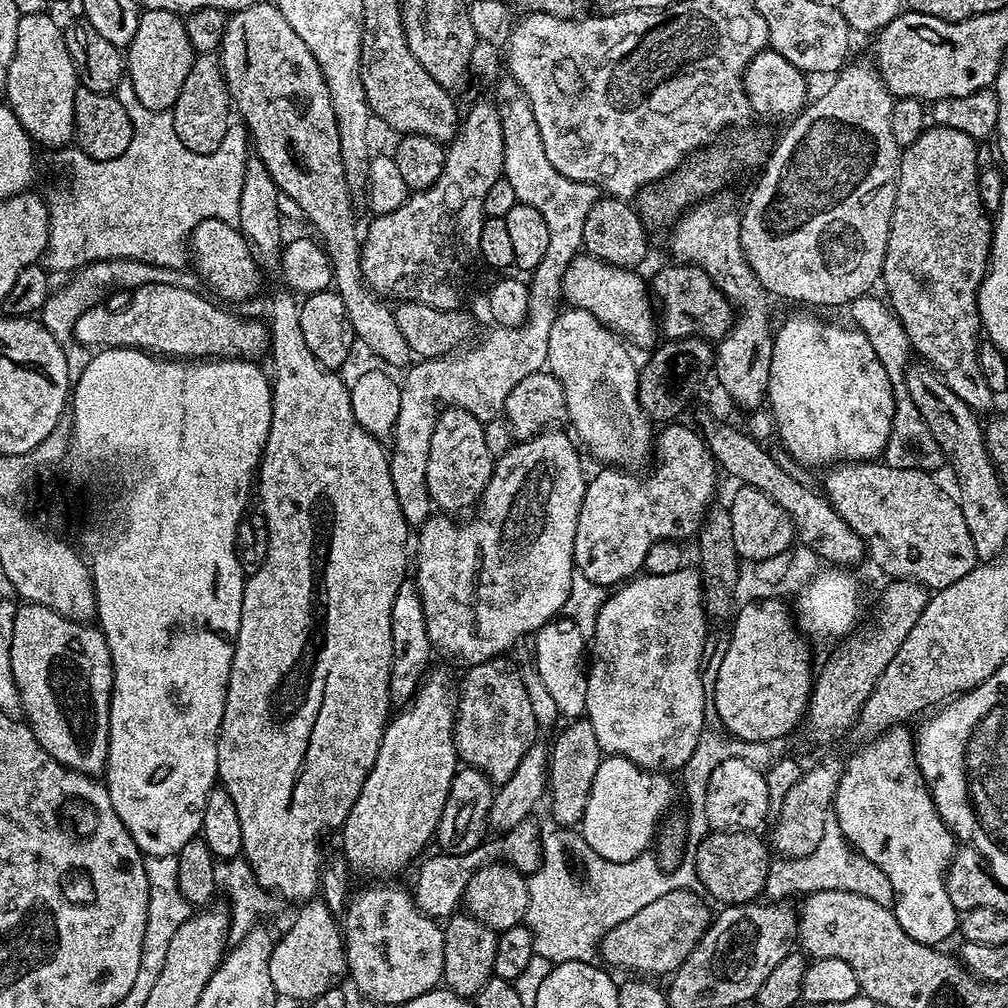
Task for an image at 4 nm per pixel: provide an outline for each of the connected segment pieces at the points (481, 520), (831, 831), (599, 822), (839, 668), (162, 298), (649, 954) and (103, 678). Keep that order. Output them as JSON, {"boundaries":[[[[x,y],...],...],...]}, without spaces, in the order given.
{"boundaries":[[[[545,430],[538,433],[536,436],[531,436],[529,440],[521,440],[519,442],[513,443],[509,451],[495,461],[492,477],[490,478],[490,482],[486,486],[484,495],[480,497],[479,505],[475,509],[475,512],[477,511],[476,517],[474,517],[473,520],[468,520],[465,522],[465,524],[459,524],[459,522],[456,521],[459,519],[453,518],[451,515],[433,514],[428,517],[428,521],[426,521],[426,523],[419,525],[418,532],[420,532],[420,541],[418,541],[417,544],[415,541],[414,544],[414,576],[416,572],[416,577],[414,577],[414,583],[416,585],[416,589],[420,592],[420,597],[422,598],[422,610],[426,614],[426,634],[430,634],[430,642],[432,643],[432,647],[437,653],[439,653],[439,655],[441,652],[441,654],[444,656],[460,656],[460,660],[462,663],[464,663],[464,666],[481,664],[482,662],[486,662],[487,660],[495,660],[497,658],[503,657],[505,653],[507,653],[504,651],[506,651],[507,648],[514,647],[515,644],[518,643],[519,640],[527,634],[527,632],[529,632],[529,634],[537,633],[544,624],[550,623],[552,620],[555,620],[564,611],[564,603],[566,602],[566,598],[570,594],[570,586],[572,585],[572,577],[574,575],[574,565],[572,562],[572,559],[574,558],[574,534],[578,530],[578,514],[582,510],[582,498],[586,494],[588,485],[586,483],[586,475],[584,476],[584,464],[582,461],[580,461],[579,454],[576,453],[577,445],[574,443],[573,437],[569,435],[567,431],[565,431],[566,433],[552,431],[556,430]]],[[[829,827],[824,832],[822,842],[810,855],[799,857],[791,862],[780,862],[772,871],[769,871],[766,886],[763,893],[767,899],[774,902],[782,902],[789,899],[790,895],[800,892],[798,895],[812,895],[822,890],[842,889],[847,892],[856,892],[864,897],[869,897],[882,906],[892,908],[896,895],[878,866],[875,866],[860,852],[852,847],[844,836],[840,834],[837,827]]],[[[605,755],[598,774],[594,774],[586,814],[578,825],[579,831],[584,831],[587,851],[610,862],[628,862],[649,851],[665,819],[664,811],[671,806],[676,792],[678,796],[677,785],[675,788],[668,776],[660,770],[640,768],[630,758]]],[[[893,579],[888,582],[880,596],[880,617],[876,620],[876,629],[865,636],[853,635],[844,642],[849,644],[842,645],[836,656],[825,662],[821,672],[819,669],[806,713],[808,736],[814,743],[826,744],[856,724],[862,706],[876,689],[882,670],[890,666],[890,658],[898,654],[898,646],[902,646],[902,642],[906,642],[906,634],[914,630],[914,622],[922,618],[922,610],[926,610],[929,595],[929,589],[914,580]]],[[[146,284],[133,289],[132,300],[126,308],[111,311],[97,304],[82,312],[74,330],[75,341],[94,350],[111,350],[114,348],[131,348],[150,354],[181,359],[231,358],[236,359],[236,340],[240,338],[234,332],[234,320],[237,313],[220,308],[206,297],[178,285]]],[[[675,889],[643,907],[638,914],[619,922],[618,926],[614,926],[598,941],[599,959],[605,965],[613,964],[608,965],[613,969],[625,968],[628,974],[643,974],[648,978],[667,977],[680,969],[713,923],[704,905],[705,897],[696,894],[692,890]]],[[[21,603],[14,618],[10,666],[21,692],[23,719],[42,750],[70,770],[99,777],[108,767],[108,711],[112,701],[112,655],[99,627],[66,618],[50,606]]]]}

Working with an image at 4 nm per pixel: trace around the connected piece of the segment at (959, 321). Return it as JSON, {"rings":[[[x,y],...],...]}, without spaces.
{"rings":[[[929,126],[924,129],[918,142],[903,149],[900,174],[896,181],[896,209],[892,215],[882,284],[888,287],[886,299],[902,322],[915,355],[921,361],[929,362],[940,373],[950,390],[966,402],[966,406],[977,414],[984,414],[993,411],[994,393],[990,390],[978,362],[982,339],[978,294],[992,255],[994,224],[980,197],[982,163],[980,164],[976,148],[976,139],[970,134],[962,134],[962,130]]]}

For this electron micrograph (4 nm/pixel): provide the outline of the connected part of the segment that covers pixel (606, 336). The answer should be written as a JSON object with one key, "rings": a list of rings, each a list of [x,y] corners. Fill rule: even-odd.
{"rings":[[[565,307],[550,326],[550,350],[548,351],[547,371],[554,373],[566,394],[567,423],[572,423],[571,431],[575,439],[588,447],[588,452],[604,466],[615,466],[621,470],[636,470],[654,452],[654,424],[638,398],[640,373],[638,364],[632,361],[629,345],[615,332],[611,332],[594,314],[581,308]]]}

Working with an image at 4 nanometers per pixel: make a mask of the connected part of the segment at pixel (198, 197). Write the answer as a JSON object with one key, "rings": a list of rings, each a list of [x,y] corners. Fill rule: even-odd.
{"rings":[[[128,94],[121,95],[120,101],[130,114],[132,141],[130,146],[126,146],[126,154],[112,160],[112,172],[100,176],[104,188],[112,188],[112,184],[124,188],[124,192],[116,192],[116,196],[120,196],[120,208],[124,208],[124,212],[120,212],[120,232],[116,232],[116,259],[138,260],[170,268],[183,267],[182,250],[184,248],[185,252],[186,241],[198,225],[210,220],[224,221],[233,226],[238,223],[238,202],[242,198],[244,171],[250,159],[246,129],[243,123],[233,123],[226,130],[226,138],[222,138],[218,150],[208,156],[199,156],[182,146],[174,130],[171,111],[149,114],[146,106],[134,103]]]}

